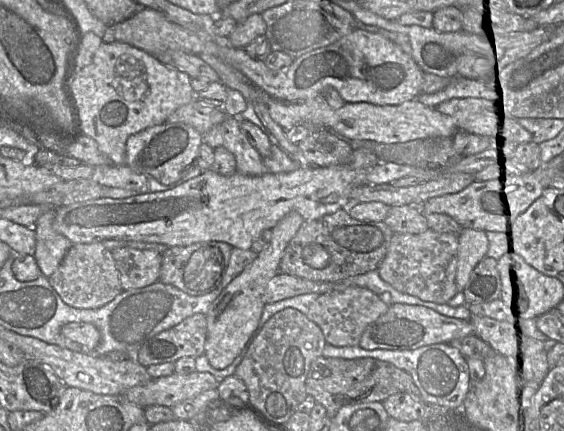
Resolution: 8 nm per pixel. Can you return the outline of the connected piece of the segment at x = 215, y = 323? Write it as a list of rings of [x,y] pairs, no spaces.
[[[296,211],[290,212],[288,215],[286,215],[274,228],[273,228],[273,234],[272,234],[272,239],[268,245],[268,247],[263,250],[262,252],[259,253],[258,257],[256,260],[238,276],[236,277],[233,281],[231,281],[219,294],[219,296],[216,298],[216,300],[211,304],[207,314],[207,338],[205,342],[205,350],[204,350],[204,355],[207,357],[209,363],[211,364],[212,367],[216,369],[224,369],[228,367],[235,359],[236,357],[242,352],[243,348],[245,347],[246,343],[248,342],[249,338],[251,337],[252,333],[257,329],[257,326],[260,322],[260,319],[262,317],[262,312],[263,308],[265,307],[265,290],[267,288],[268,283],[278,274],[283,274],[279,272],[280,268],[280,263],[283,258],[283,255],[293,240],[293,238],[297,235],[299,230],[301,229],[302,225],[305,223],[305,220],[303,217]]]

